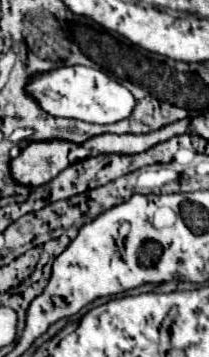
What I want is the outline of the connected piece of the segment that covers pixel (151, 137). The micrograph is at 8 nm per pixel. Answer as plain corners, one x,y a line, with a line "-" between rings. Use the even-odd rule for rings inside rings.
175,121
171,125
165,125
157,131
145,133
145,135
103,133
101,137
91,139
85,145
79,145
77,149
73,149
69,155
69,161
75,163
75,161
85,159
95,153
131,153
131,155
143,153
143,149
149,149
151,145
157,145
159,141
167,141
173,135
181,135
181,133
187,133
187,121

